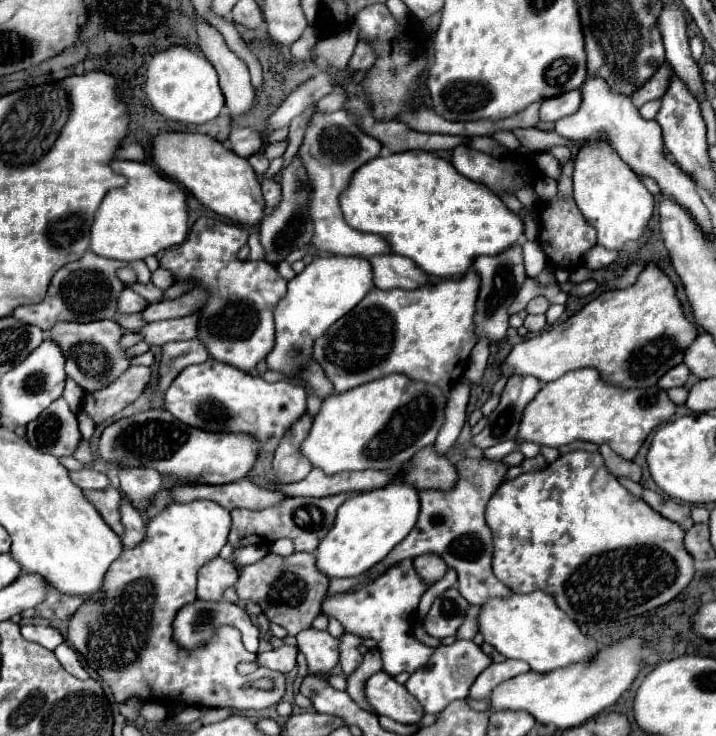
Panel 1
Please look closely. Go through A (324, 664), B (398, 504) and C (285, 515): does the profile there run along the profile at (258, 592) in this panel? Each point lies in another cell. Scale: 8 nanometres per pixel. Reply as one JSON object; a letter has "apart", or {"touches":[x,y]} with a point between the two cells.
{"A":{"touches":[303,629]},"B":{"touches":[318,569]},"C":{"touches":[305,551]}}

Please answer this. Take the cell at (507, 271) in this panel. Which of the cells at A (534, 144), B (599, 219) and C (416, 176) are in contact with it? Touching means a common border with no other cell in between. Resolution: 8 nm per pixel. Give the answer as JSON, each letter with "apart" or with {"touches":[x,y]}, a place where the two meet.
{"A":"apart","B":"apart","C":{"touches":[492,255]}}

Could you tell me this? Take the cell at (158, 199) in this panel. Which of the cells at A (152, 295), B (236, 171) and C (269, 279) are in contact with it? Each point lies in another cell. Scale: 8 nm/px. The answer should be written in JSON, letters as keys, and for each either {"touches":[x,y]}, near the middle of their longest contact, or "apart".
{"A":"apart","B":{"touches":[168,177]},"C":{"touches":[181,242]}}

